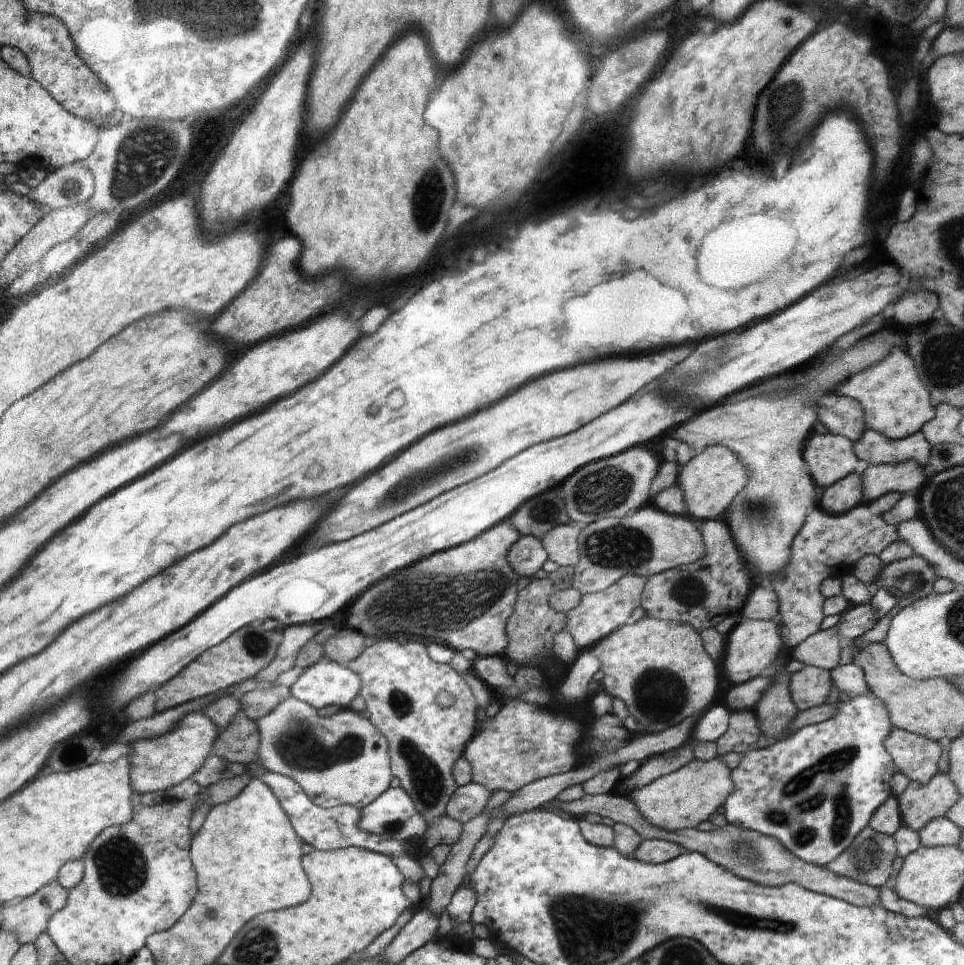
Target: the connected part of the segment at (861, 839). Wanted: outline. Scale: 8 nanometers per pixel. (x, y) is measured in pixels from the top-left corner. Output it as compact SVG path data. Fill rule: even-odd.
M868 826L859 833L859 836L851 842L851 845L835 861L830 862L825 867L832 870L836 876L844 876L860 884L880 889L887 886L888 880L894 876L892 863L896 856L897 846L894 837L876 832Z

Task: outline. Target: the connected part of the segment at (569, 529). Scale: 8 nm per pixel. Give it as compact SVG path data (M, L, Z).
M572 521L558 524L544 534L542 542L548 549L550 560L559 566L574 566L580 559L579 534L582 526Z

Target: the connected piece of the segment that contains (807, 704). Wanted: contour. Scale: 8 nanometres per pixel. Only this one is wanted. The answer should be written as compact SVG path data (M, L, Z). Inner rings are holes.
M805 665L802 670L791 673L788 688L798 712L823 705L830 695L833 683L831 671L820 667Z

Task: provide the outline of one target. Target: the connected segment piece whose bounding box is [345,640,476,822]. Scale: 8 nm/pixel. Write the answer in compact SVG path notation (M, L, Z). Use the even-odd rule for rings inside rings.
M376 640L376 643L365 648L364 653L356 660L345 665L359 674L363 682L360 694L366 702L368 718L390 743L391 770L400 780L400 787L411 795L416 810L424 815L424 820L432 822L435 818L446 816L448 800L458 787L452 770L456 760L463 756L466 744L470 744L471 738L474 737L474 724L476 724L476 700L466 680L454 668L450 668L448 663L432 662L428 658L424 642L400 644L396 640ZM442 690L455 697L452 706L441 707L434 702L434 698Z

